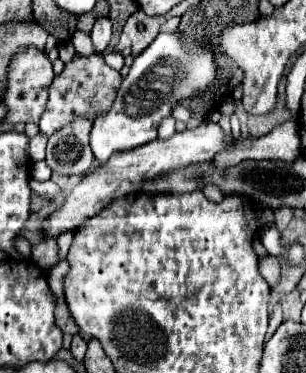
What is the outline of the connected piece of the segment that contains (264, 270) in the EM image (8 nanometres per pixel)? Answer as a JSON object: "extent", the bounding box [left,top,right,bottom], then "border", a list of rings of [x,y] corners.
{"extent":[259,256,281,288],"border":[[[269,256],[269,258],[263,258],[259,260],[259,270],[263,274],[263,278],[267,280],[267,284],[271,288],[275,288],[279,284],[279,276],[281,276],[281,266],[279,266],[279,260]]]}

